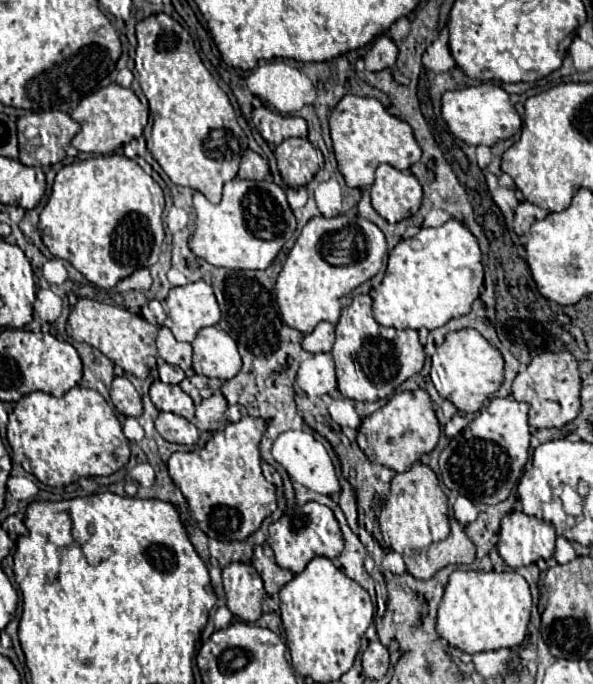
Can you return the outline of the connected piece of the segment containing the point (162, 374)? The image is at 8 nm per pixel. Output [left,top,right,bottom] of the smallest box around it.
[159,362,185,384]

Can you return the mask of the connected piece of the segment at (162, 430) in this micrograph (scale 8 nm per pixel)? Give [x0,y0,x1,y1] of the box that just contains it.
[155,412,199,446]

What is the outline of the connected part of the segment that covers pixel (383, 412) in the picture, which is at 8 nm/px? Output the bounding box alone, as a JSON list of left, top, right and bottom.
[357,390,441,472]

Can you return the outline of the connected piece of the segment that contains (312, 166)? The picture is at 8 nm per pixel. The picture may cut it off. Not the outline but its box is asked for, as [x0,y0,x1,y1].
[275,138,323,188]

